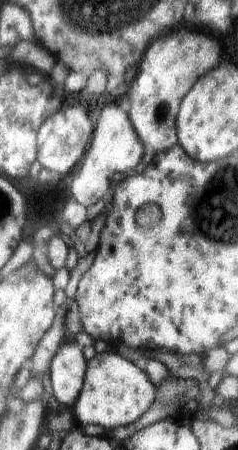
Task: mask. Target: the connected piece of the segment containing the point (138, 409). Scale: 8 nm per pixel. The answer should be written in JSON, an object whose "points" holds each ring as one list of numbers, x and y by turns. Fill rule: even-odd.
{"points":[[115,351,97,353,87,361,85,379,76,403,73,417,81,427,87,423,100,425,106,430,135,425,156,399,152,372,145,372,132,361,122,358]]}

